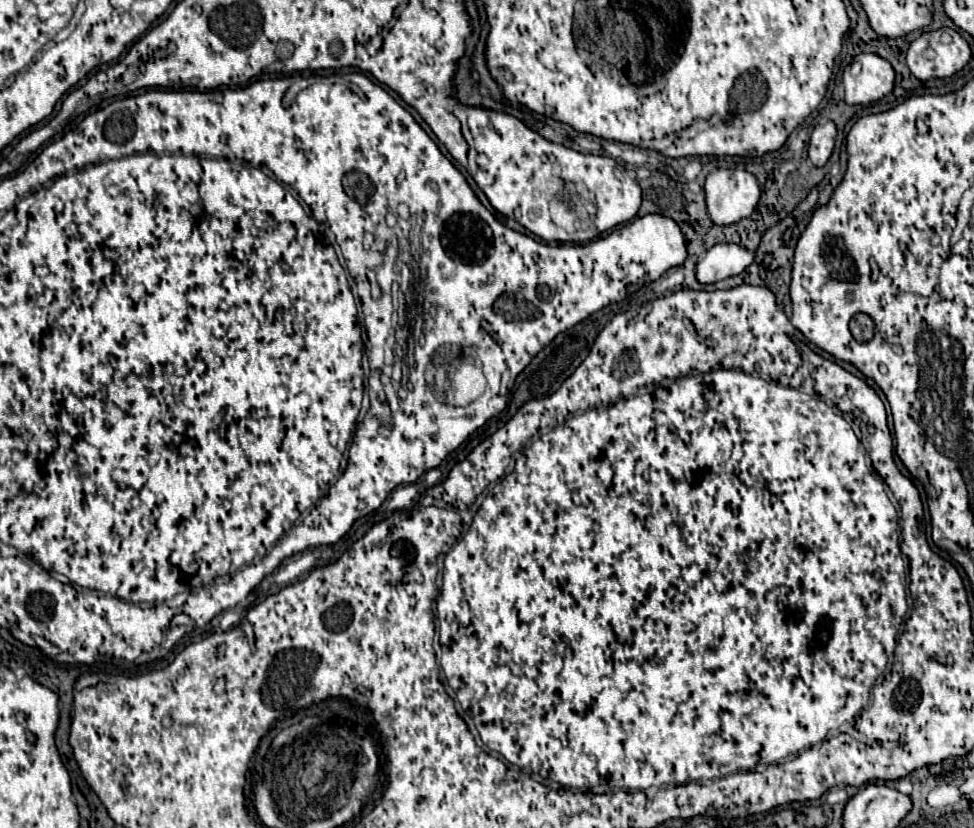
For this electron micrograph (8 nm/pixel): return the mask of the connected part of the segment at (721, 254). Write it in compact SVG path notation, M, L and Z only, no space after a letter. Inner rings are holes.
M715 245L707 251L707 255L697 263L695 277L703 285L711 285L723 281L727 277L739 275L753 263L753 255L739 245Z

